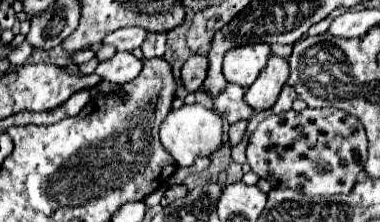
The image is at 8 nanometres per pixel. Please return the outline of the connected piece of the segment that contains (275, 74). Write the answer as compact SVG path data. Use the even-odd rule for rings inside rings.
M271 55L267 67L261 71L261 75L255 79L255 83L247 89L245 103L255 111L271 109L273 103L277 101L281 87L287 81L287 77L289 77L287 59Z

